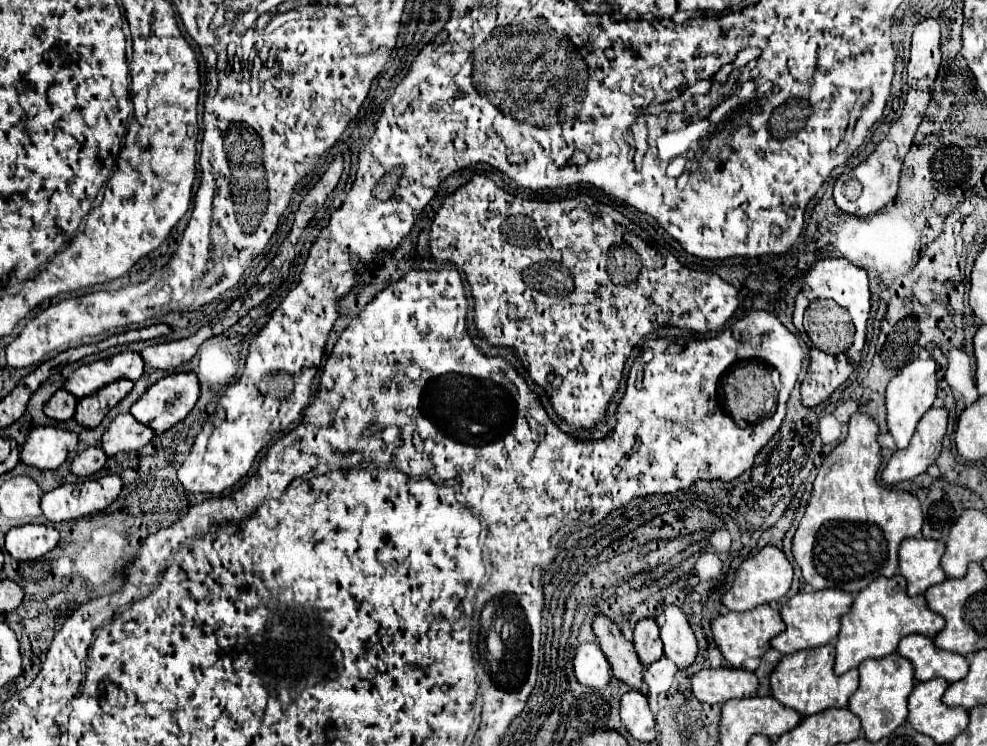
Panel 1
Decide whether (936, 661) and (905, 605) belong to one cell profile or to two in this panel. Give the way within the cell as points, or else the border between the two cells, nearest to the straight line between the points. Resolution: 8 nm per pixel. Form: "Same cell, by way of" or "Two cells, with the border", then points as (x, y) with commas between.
Two cells, with the border (896, 653), (897, 646), (899, 645), (901, 638), (904, 638), (905, 636), (923, 635), (933, 639)

